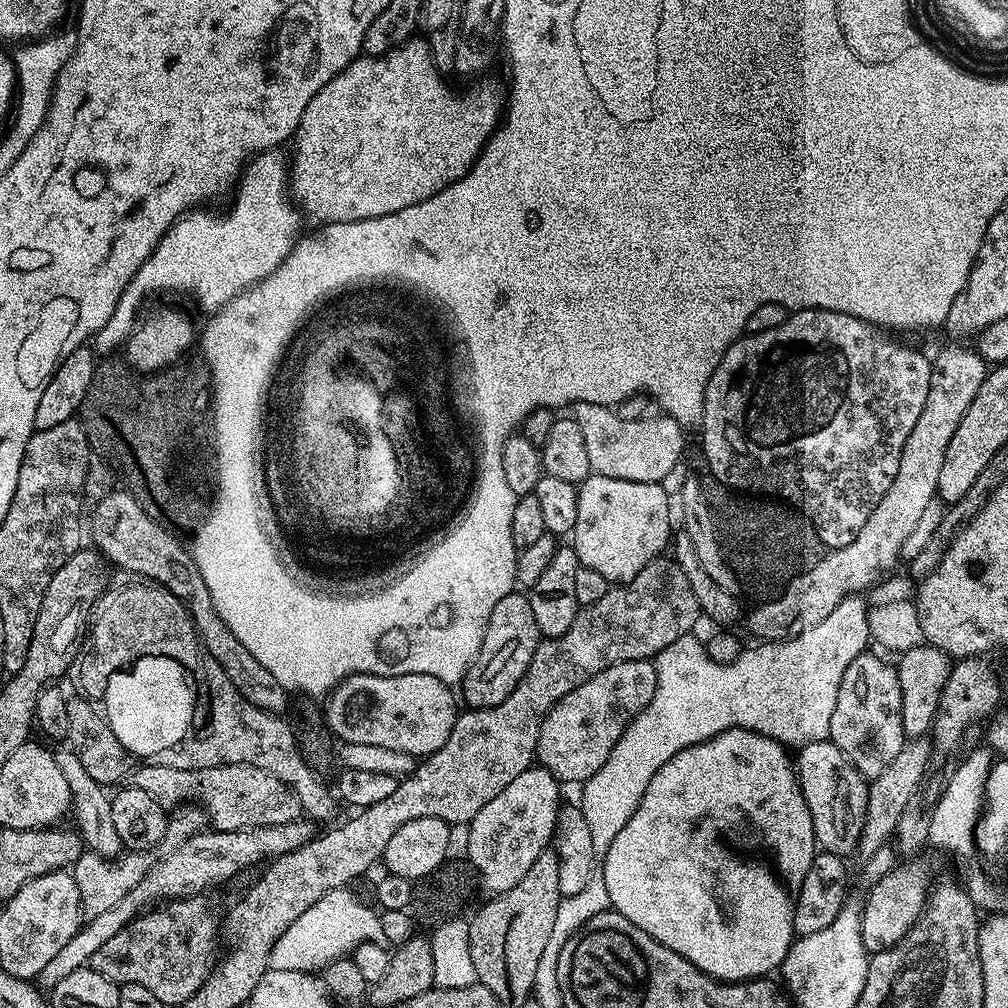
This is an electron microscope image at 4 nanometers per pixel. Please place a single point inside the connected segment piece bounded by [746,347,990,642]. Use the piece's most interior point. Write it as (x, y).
(956, 374)

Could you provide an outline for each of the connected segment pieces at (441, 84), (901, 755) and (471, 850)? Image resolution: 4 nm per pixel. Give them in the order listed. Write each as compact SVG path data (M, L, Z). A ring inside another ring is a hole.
M413 38L404 43L403 48L395 48L392 52L387 52L384 56L369 56L361 54L310 98L310 106L306 106L306 114L302 114L302 122L296 127L294 143L290 151L290 195L298 205L301 213L305 217L313 216L316 220L321 220L324 226L329 224L341 224L342 222L358 222L366 218L378 218L382 214L394 214L398 210L406 210L406 206L414 206L418 202L426 202L434 194L441 192L448 184L458 182L465 176L472 163L480 156L480 151L484 149L484 143L492 137L502 119L502 92L490 85L484 84L481 88L476 88L473 92L468 92L464 97L460 97L450 85L445 77L436 68L436 63L432 61L432 52L428 48L428 41L423 38Z
M919 736L913 740L905 739L902 750L890 761L890 766L882 770L882 774L871 777L866 802L866 822L862 826L862 834L858 845L861 857L867 858L879 848L885 847L895 835L898 822L902 818L902 810L920 791L924 778L928 774L928 760L932 756L932 741L928 736Z
M527 768L502 794L490 798L470 822L467 863L476 869L479 883L488 894L499 894L518 886L522 874L534 866L534 858L553 843L556 815L560 812L560 788L556 777L546 769Z

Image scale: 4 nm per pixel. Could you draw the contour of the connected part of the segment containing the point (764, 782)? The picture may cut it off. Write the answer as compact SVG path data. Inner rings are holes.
M731 728L717 736L709 735L706 742L690 746L686 750L674 754L660 770L650 778L650 786L646 786L646 794L642 794L642 802L638 802L638 810L630 814L626 826L618 830L618 838L610 842L610 850L602 858L602 875L606 882L606 894L610 894L610 905L618 914L630 918L638 930L646 930L662 946L674 950L682 958L686 958L698 970L707 976L725 982L738 980L759 980L767 977L783 965L786 954L794 943L792 905L796 889L800 887L802 878L806 878L806 870L810 870L810 862L818 851L814 822L810 818L810 810L802 798L800 783L796 781L796 770L793 757L788 756L789 749L769 736L751 732L745 728Z

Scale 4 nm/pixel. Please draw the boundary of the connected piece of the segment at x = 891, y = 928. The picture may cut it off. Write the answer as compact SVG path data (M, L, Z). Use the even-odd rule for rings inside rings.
M912 858L897 863L890 874L882 877L873 888L867 889L862 900L862 944L869 954L881 952L898 943L922 914L930 883L928 884L928 868L921 860Z

